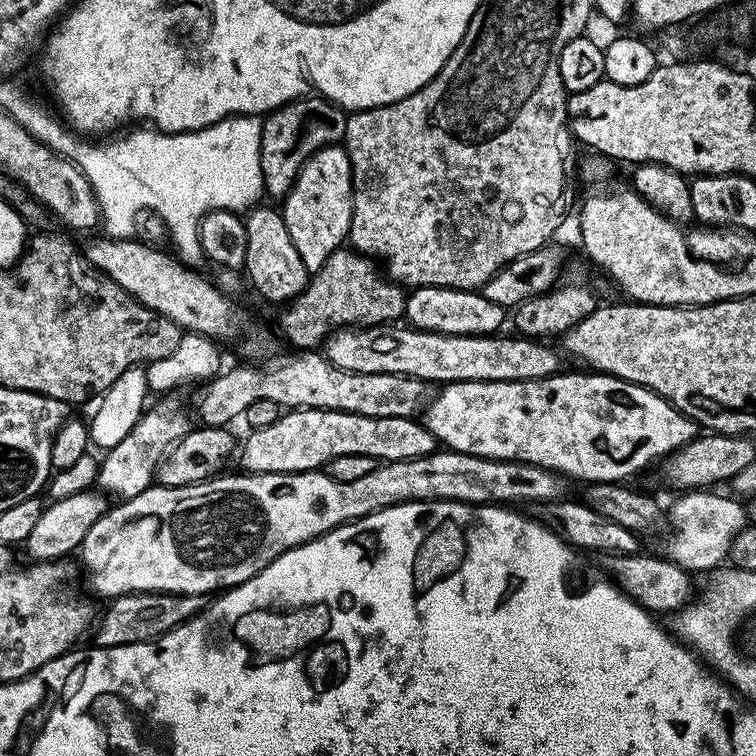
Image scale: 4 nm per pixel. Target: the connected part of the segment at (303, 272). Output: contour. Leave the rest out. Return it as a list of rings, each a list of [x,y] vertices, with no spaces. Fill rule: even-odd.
[[[256,206],[247,213],[246,226],[246,262],[243,271],[248,272],[256,292],[264,300],[277,306],[287,305],[304,292],[310,283],[310,274],[306,266],[302,266],[302,258],[298,250],[294,250],[294,242],[290,242],[290,230],[286,230],[286,222],[279,211],[265,206]]]

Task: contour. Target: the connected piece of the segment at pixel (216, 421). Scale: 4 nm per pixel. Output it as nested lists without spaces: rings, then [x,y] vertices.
[[[301,350],[272,361],[264,368],[238,366],[214,376],[204,387],[198,402],[199,420],[205,427],[225,427],[234,418],[239,419],[248,406],[258,400],[276,402],[286,410],[298,408],[324,408],[332,411],[356,412],[366,417],[413,417],[425,394],[427,383],[412,376],[390,374],[358,374],[343,371],[329,363],[326,356],[316,350]]]

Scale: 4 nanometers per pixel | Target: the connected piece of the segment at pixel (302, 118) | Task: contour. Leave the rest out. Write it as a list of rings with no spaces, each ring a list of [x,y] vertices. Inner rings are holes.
[[[321,96],[301,97],[267,113],[263,117],[262,141],[259,147],[265,193],[277,200],[287,196],[301,166],[316,150],[333,147],[343,141],[348,117],[345,109]]]

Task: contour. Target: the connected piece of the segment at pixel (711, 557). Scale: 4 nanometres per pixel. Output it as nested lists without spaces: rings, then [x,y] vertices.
[[[688,490],[681,500],[676,500],[670,508],[670,532],[672,537],[662,549],[663,555],[682,566],[690,574],[707,573],[728,560],[728,552],[736,535],[746,527],[746,508],[739,499],[731,495],[719,496],[716,490]]]

